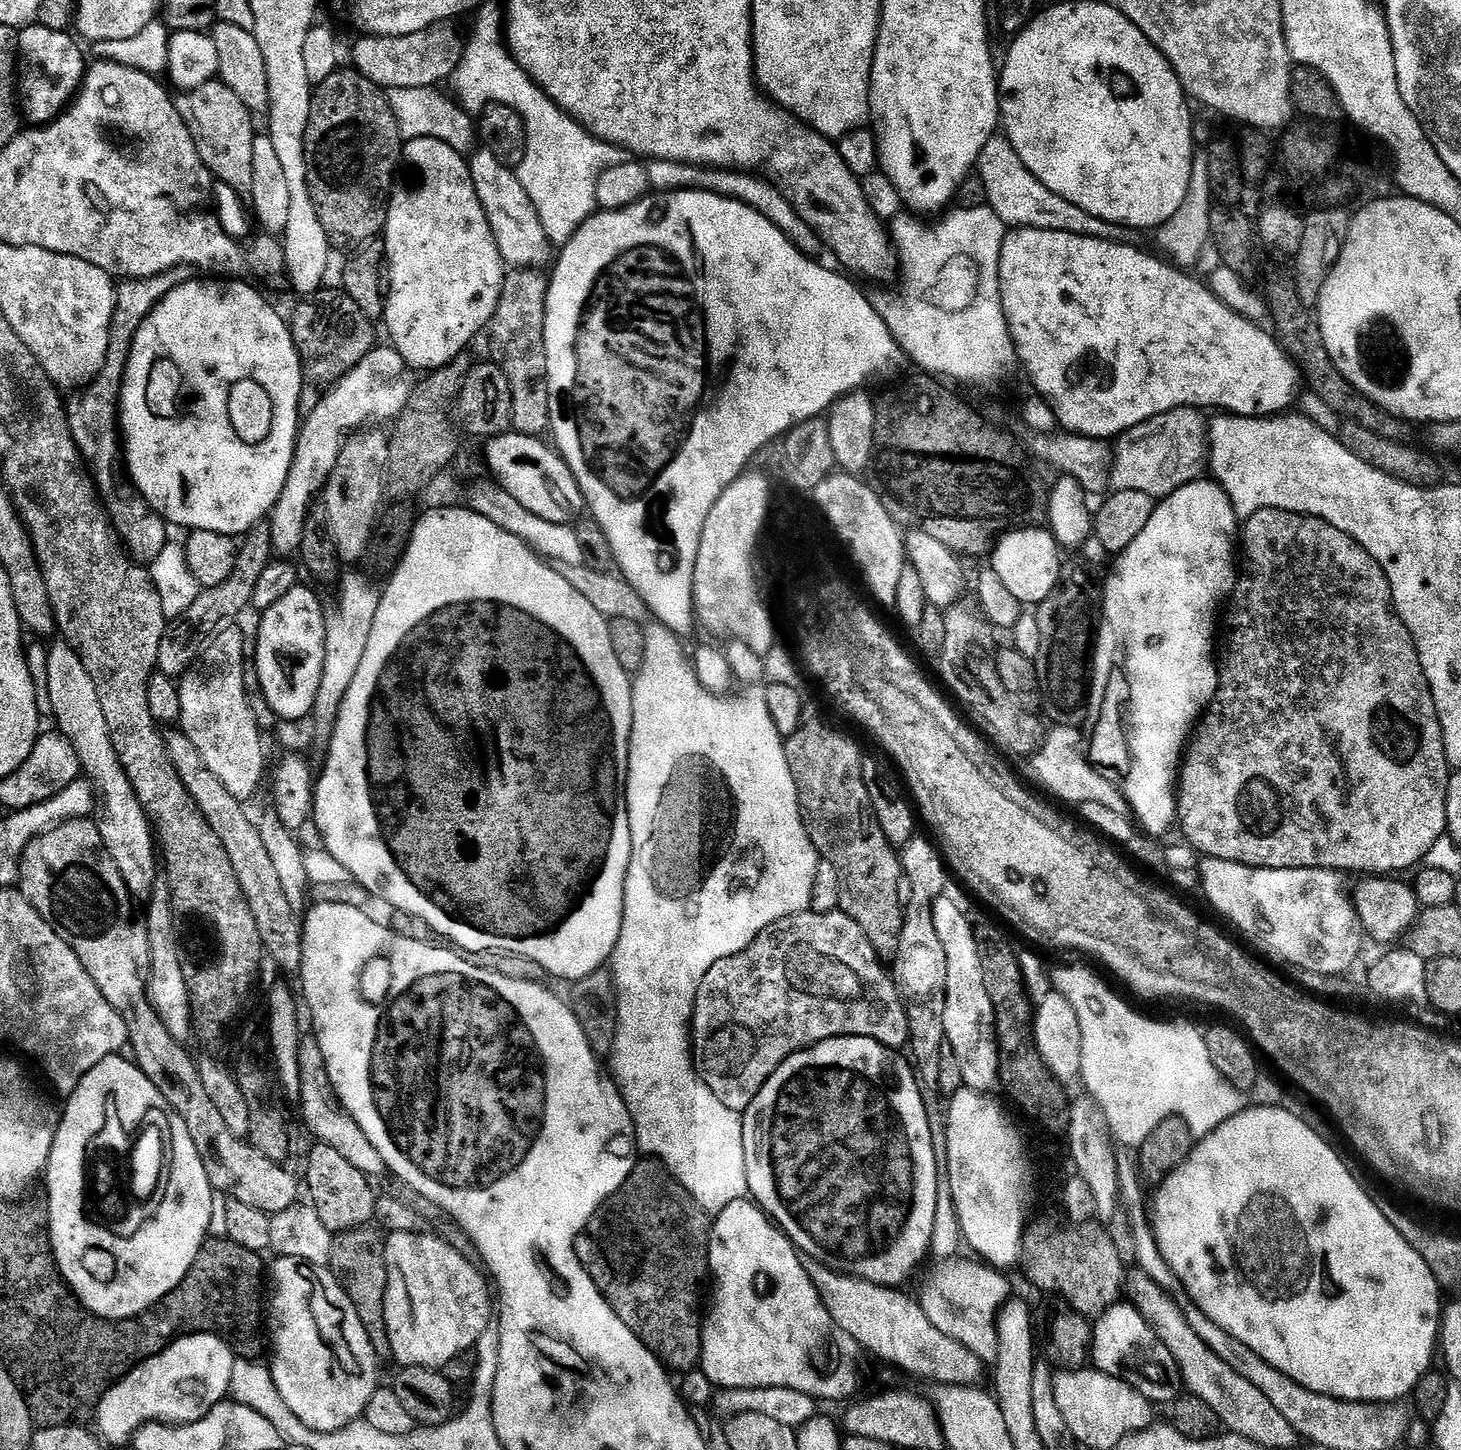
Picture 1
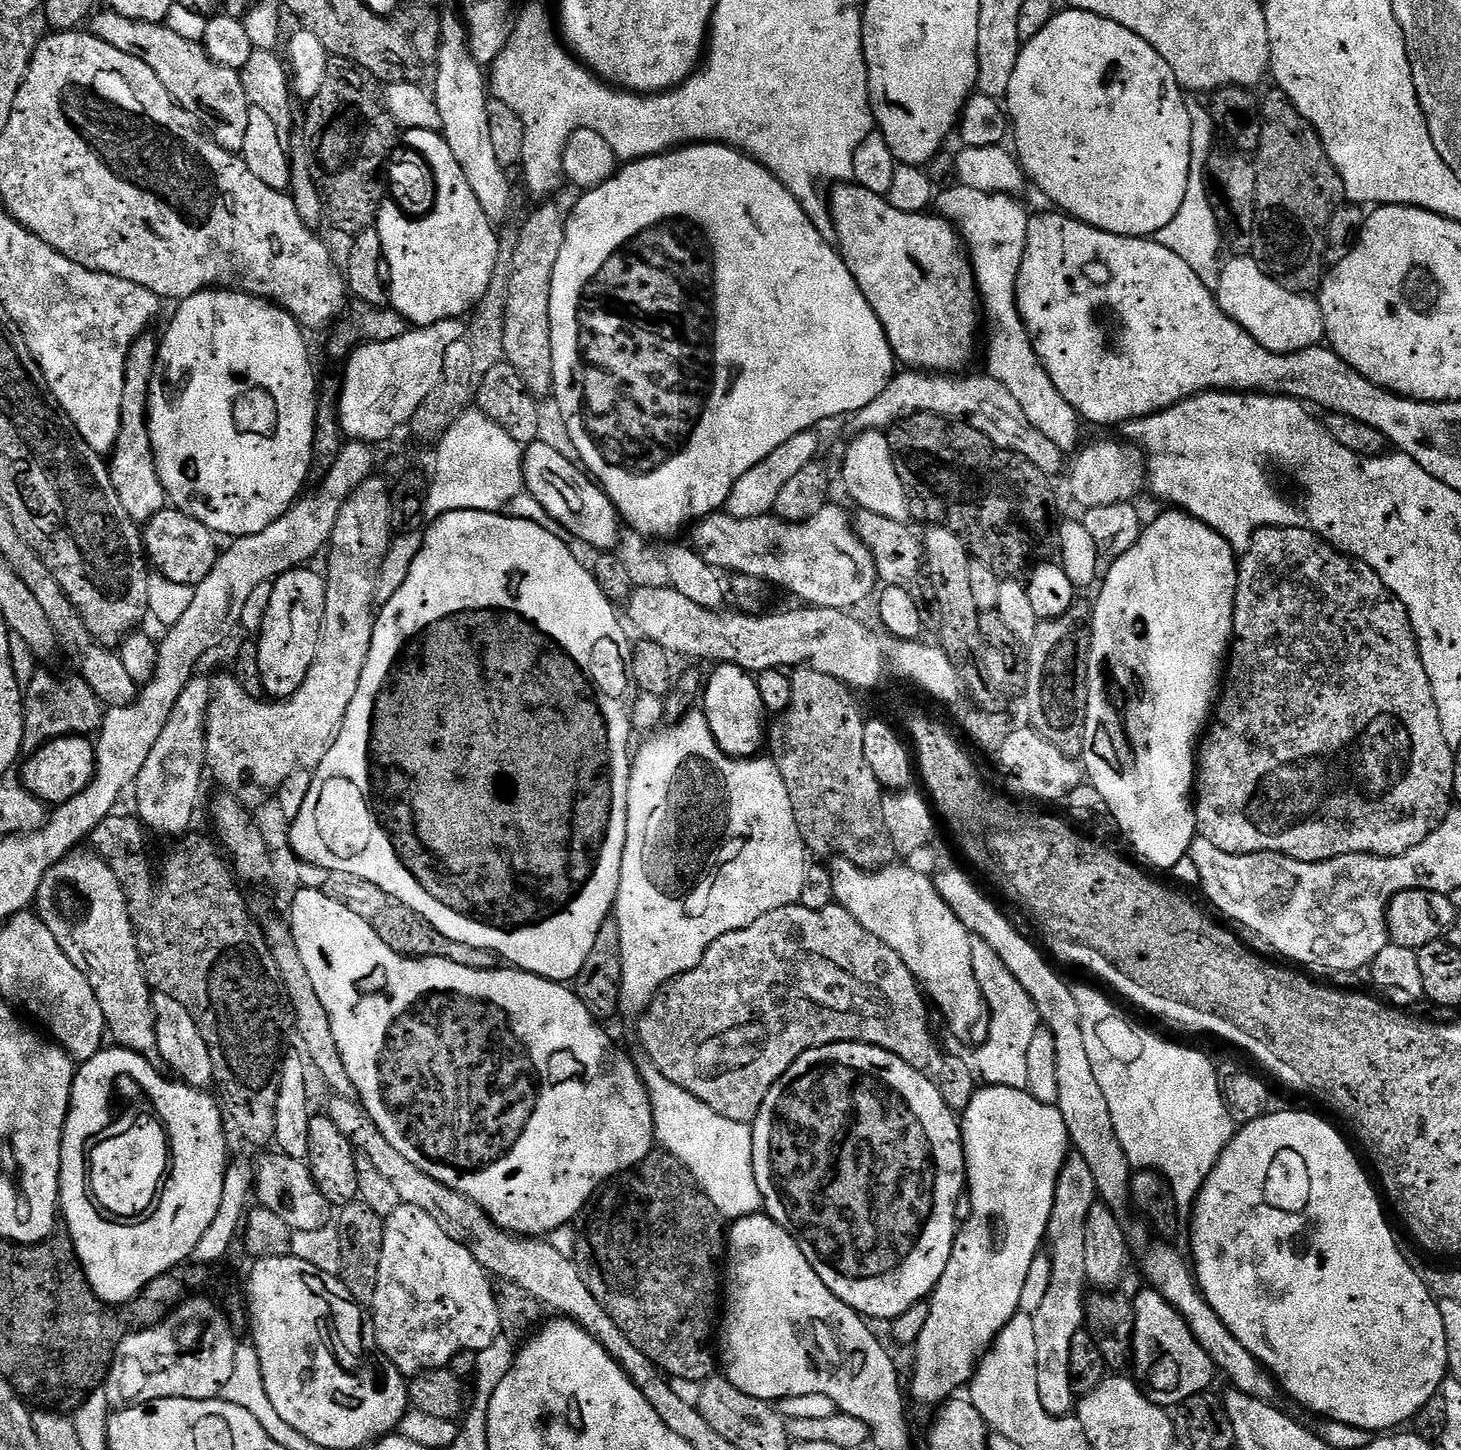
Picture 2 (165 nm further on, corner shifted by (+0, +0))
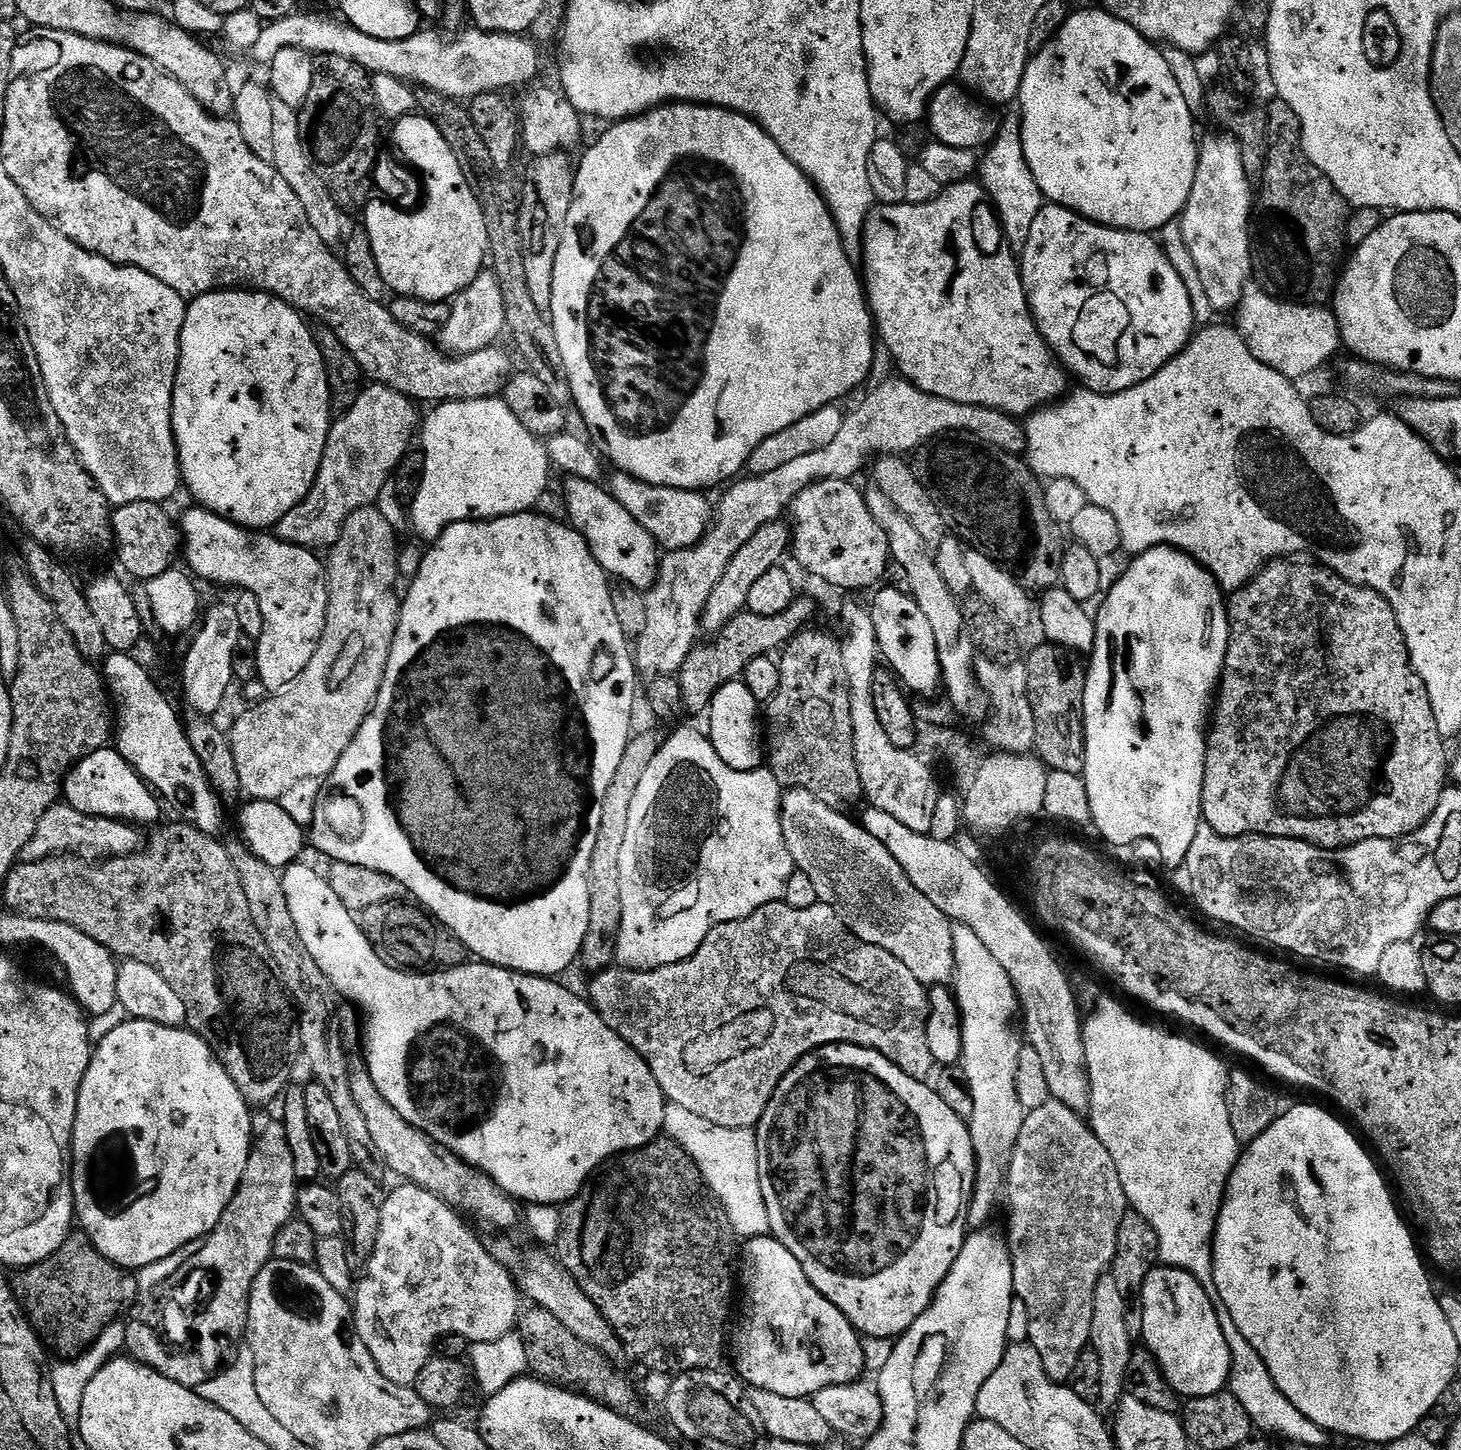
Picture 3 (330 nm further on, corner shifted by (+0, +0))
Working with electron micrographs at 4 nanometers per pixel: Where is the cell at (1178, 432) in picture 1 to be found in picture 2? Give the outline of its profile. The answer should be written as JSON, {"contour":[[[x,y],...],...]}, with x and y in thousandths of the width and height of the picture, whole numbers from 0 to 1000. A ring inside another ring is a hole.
{"contour":[[[757,303],[754,306],[747,306],[745,309],[740,308],[736,312],[736,318],[734,320],[733,318],[734,329],[731,334],[740,351],[771,348],[778,344],[777,342],[780,341],[780,336],[782,337],[784,334],[784,314],[780,308],[772,306]]]}

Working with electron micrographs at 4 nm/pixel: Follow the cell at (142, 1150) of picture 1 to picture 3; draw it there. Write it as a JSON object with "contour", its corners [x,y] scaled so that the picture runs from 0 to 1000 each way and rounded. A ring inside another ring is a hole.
{"contour":[[[88,702],[84,708],[81,708],[81,710],[73,713],[73,716],[65,721],[63,732],[56,743],[49,783],[49,823],[52,827],[52,837],[54,846],[63,854],[64,860],[82,874],[100,876],[103,872],[112,869],[117,870],[118,866],[125,863],[128,858],[133,859],[144,852],[155,832],[157,832],[157,829],[162,826],[172,795],[172,767],[168,757],[166,757],[166,752],[160,749],[160,743],[155,741],[142,719],[128,708],[117,709],[108,705]]]}

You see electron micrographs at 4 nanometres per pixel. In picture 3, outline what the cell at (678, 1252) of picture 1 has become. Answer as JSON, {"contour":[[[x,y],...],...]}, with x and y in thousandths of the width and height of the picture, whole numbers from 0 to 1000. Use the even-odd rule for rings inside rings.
{"contour":[[[457,785],[446,786],[442,790],[434,792],[432,794],[425,794],[418,800],[413,801],[407,812],[408,820],[400,818],[394,826],[383,833],[385,837],[385,851],[382,851],[380,863],[386,874],[393,882],[394,886],[409,901],[409,903],[418,912],[425,928],[430,930],[441,941],[441,944],[458,948],[467,946],[486,946],[493,943],[496,938],[496,918],[498,916],[498,907],[501,905],[501,893],[505,891],[505,853],[500,840],[493,828],[485,821],[485,816],[480,812],[478,804],[464,790],[464,788]]]}

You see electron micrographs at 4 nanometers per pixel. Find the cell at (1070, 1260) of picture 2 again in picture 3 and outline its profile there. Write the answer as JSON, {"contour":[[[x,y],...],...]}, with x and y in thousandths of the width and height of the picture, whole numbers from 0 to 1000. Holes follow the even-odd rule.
{"contour":[[[719,757],[716,763],[710,763],[710,766],[703,767],[702,774],[700,774],[699,781],[697,782],[696,790],[694,790],[693,799],[691,800],[689,814],[689,828],[690,825],[690,850],[689,857],[690,863],[693,864],[693,881],[694,881],[693,892],[702,898],[705,906],[705,917],[704,924],[710,931],[710,937],[713,937],[713,942],[716,948],[723,954],[731,954],[735,948],[735,942],[738,937],[745,929],[746,909],[749,909],[749,890],[752,887],[754,880],[761,874],[761,868],[764,864],[765,857],[765,846],[768,846],[768,840],[773,835],[771,821],[768,821],[768,812],[765,812],[765,804],[762,804],[762,799],[760,799],[760,793],[752,788],[747,774],[736,767],[732,763]]]}

